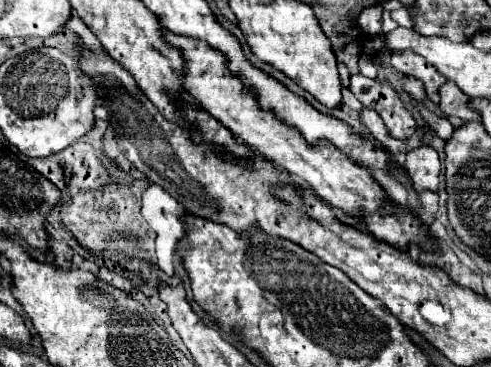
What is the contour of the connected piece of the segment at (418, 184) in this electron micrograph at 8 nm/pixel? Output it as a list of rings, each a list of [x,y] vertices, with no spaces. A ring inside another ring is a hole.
[[[422,145],[406,155],[406,173],[416,191],[438,191],[440,159],[434,147]]]

